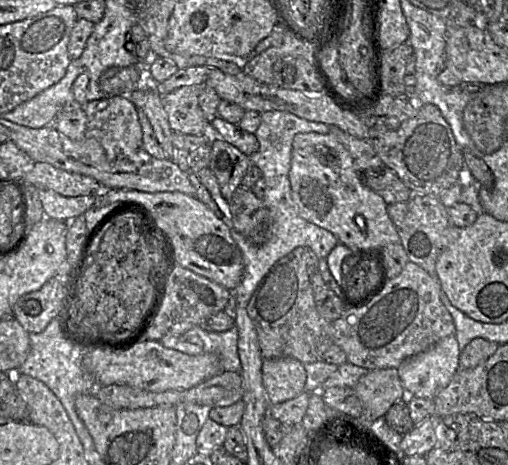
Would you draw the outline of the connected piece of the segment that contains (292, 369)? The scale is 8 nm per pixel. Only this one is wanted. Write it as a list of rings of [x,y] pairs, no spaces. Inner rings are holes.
[[[291,357],[264,359],[262,383],[269,404],[278,404],[293,399],[305,389],[304,364]]]

